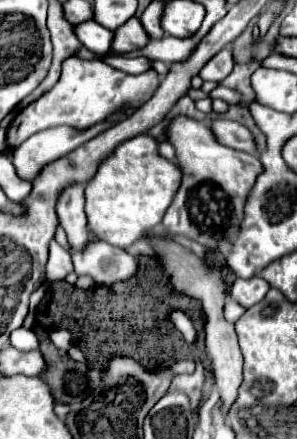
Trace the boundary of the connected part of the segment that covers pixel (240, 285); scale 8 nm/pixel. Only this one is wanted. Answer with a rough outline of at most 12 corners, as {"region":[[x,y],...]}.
{"region":[[262,277],[236,279],[232,299],[244,309],[260,303],[270,291]]}

